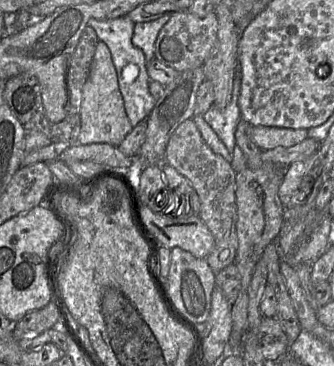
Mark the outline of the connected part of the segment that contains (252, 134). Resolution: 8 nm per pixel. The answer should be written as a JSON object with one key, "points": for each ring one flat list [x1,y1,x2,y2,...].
{"points":[[249,126,247,134,263,151,276,147,291,147,308,138,308,129]]}

